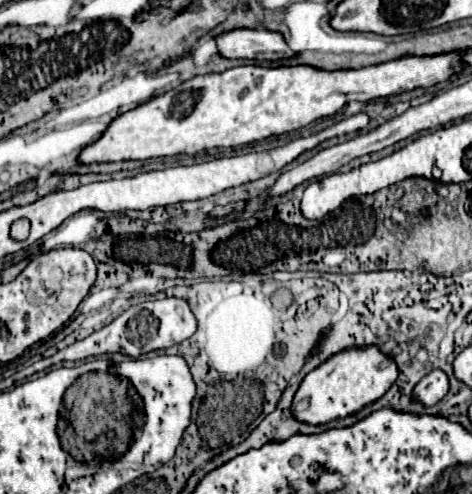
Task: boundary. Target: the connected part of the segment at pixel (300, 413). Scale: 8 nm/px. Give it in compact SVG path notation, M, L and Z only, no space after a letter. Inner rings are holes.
M378 345L344 349L332 355L328 361L318 365L302 379L300 389L296 391L292 401L292 415L300 421L308 421L314 425L346 417L382 397L392 387L396 377L398 377L396 361L386 353L382 353Z

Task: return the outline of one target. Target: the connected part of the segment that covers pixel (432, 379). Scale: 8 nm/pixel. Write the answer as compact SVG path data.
M434 369L430 371L414 389L414 397L418 401L422 401L424 405L434 405L438 403L450 389L450 381L448 375L442 369Z

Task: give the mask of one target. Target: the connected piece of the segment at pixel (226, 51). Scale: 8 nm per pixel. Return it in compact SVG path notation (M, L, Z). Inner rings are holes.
M232 29L214 37L216 49L226 59L256 59L276 61L292 57L294 51L286 45L280 33L258 29Z

